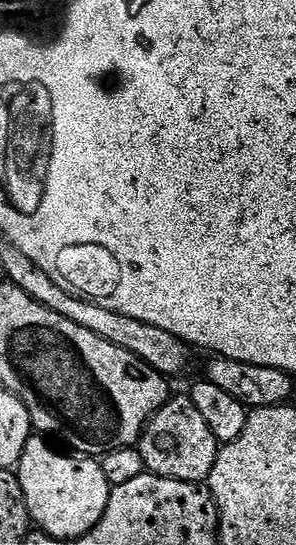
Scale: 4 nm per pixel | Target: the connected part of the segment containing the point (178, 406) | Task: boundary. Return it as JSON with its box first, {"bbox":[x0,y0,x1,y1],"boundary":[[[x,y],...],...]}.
{"bbox":[138,395,218,484],"boundary":[[[191,395],[175,396],[151,413],[138,440],[140,457],[144,459],[145,469],[154,476],[185,480],[187,484],[207,481],[218,451],[216,435],[206,426],[206,418],[198,414],[198,406],[194,406]]]}

